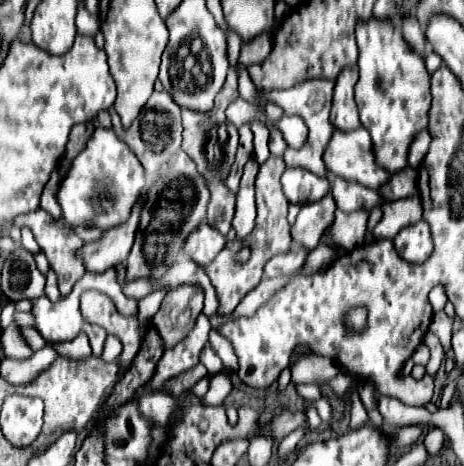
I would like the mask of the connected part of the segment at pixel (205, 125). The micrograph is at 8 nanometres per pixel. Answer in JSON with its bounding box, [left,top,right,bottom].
[181,68,239,182]

